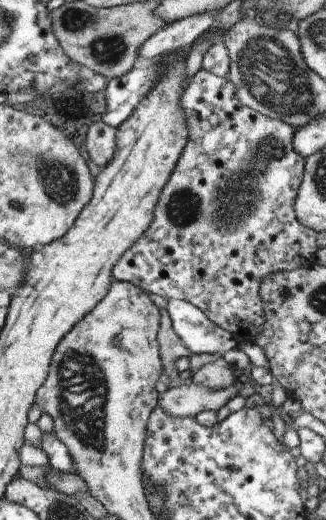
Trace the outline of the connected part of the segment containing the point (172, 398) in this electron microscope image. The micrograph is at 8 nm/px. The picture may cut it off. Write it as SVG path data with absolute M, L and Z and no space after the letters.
M180 383L159 394L157 406L170 416L194 417L202 411L216 412L237 394L234 383L228 384L228 388L216 389Z

